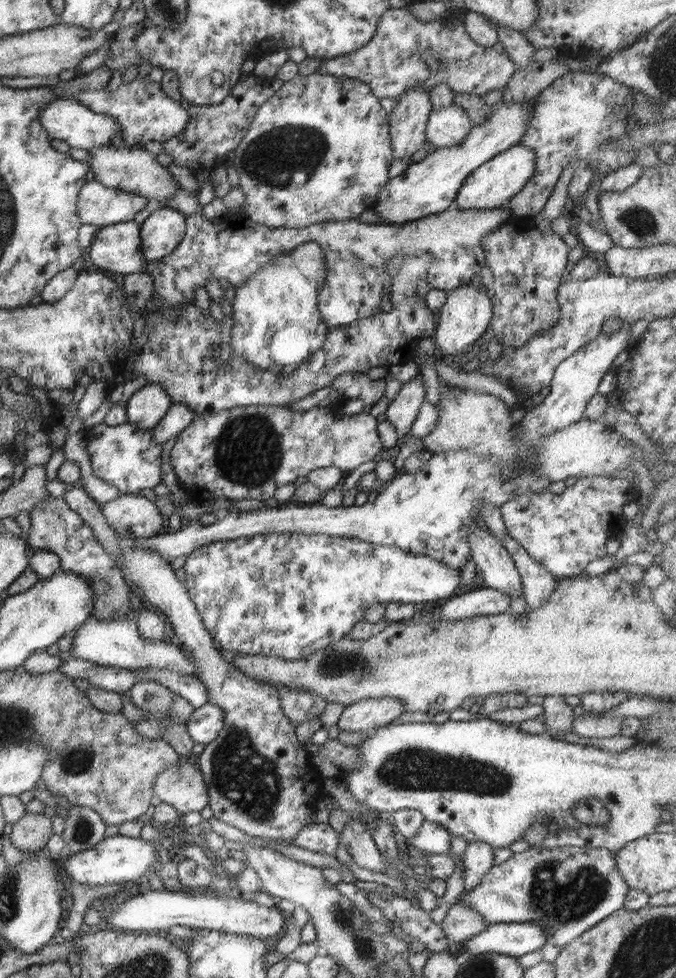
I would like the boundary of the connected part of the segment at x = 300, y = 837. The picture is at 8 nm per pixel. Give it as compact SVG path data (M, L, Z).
M308 821L304 823L300 833L291 840L298 848L307 848L322 854L336 854L339 844L338 833L329 823Z

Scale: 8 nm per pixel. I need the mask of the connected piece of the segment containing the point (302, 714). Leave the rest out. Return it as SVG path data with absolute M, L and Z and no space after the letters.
M279 686L279 700L284 715L295 727L320 717L327 705L327 701L320 695L311 694L307 690L293 690L288 686Z

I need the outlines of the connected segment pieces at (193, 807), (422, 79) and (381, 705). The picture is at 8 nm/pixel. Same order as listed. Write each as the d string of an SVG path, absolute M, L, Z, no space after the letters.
M181 761L164 767L151 785L154 796L170 804L178 814L200 812L208 806L208 790L195 762Z
M407 6L388 8L381 20L378 20L378 28L366 46L362 46L347 55L332 59L324 58L320 61L321 64L316 72L361 80L370 87L370 90L379 99L397 98L402 93L406 93L408 89L426 89L429 91L439 82L446 83L454 93L468 93L482 97L487 92L504 89L512 75L517 71L516 65L506 54L506 50L500 42L496 42L492 48L486 48L486 46L480 46L474 40L470 40L466 34L466 29L462 28L460 16L448 20L422 22L408 12Z
M398 698L362 700L345 707L335 731L371 733L396 721L405 712L406 706Z

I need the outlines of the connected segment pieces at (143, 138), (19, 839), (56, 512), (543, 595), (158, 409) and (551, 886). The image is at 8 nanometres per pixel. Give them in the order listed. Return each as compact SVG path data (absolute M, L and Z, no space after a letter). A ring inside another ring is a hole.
M149 75L137 76L128 84L120 83L117 90L110 91L108 87L101 89L82 89L76 93L64 93L61 98L74 98L80 104L86 105L92 112L114 117L120 123L122 139L128 147L142 142L164 143L178 136L188 124L188 111L178 101L172 100L164 91L162 83L156 83Z
M25 812L22 818L13 823L9 837L20 850L40 851L46 849L46 843L53 833L50 817L44 813Z
M48 497L48 501L40 501L30 509L30 529L27 544L33 550L42 549L60 557L60 569L76 573L90 581L94 589L92 617L98 621L114 621L128 619L134 601L133 592L124 580L117 562L106 552L105 548L94 536L92 528L82 517L72 510L62 497Z
M506 535L502 541L522 578L522 595L527 602L528 610L544 605L556 588L558 578L544 568L544 565L536 562L510 535Z
M147 383L132 393L125 403L128 425L150 431L172 404L168 392L160 384Z
M561 846L554 848L530 847L524 852L514 853L508 860L494 865L482 882L462 893L457 902L478 911L487 925L499 923L530 922L542 926L550 934L546 942L564 948L570 941L578 939L601 920L623 908L626 894L630 890L622 873L616 867L615 853L606 848Z

